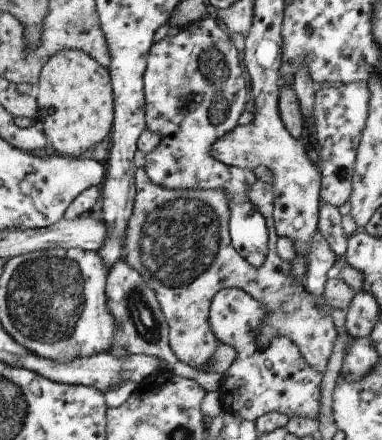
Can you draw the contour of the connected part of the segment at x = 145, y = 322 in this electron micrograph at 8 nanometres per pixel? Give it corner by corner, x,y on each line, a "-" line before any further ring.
122,258
117,259
108,270
104,294
107,299
109,313
113,315
115,329
113,329
113,341
109,347
109,354
116,359
125,355
143,354
149,357
157,357
165,362
164,369
177,376
192,379
201,386
205,392
215,392
223,382
223,373
196,371
189,365
181,363
171,352
168,344
168,325
156,295
152,289
145,285
145,281
139,277
137,271
131,269

